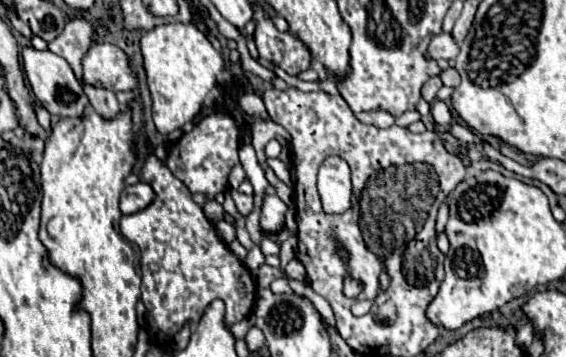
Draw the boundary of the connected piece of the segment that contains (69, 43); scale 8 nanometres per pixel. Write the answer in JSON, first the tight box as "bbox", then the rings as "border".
{"bbox":[49,19,91,79],"border":[[[71,19],[67,21],[63,33],[49,43],[49,51],[61,55],[77,73],[77,79],[81,79],[81,57],[91,45],[91,35],[91,25],[85,19]]]}

